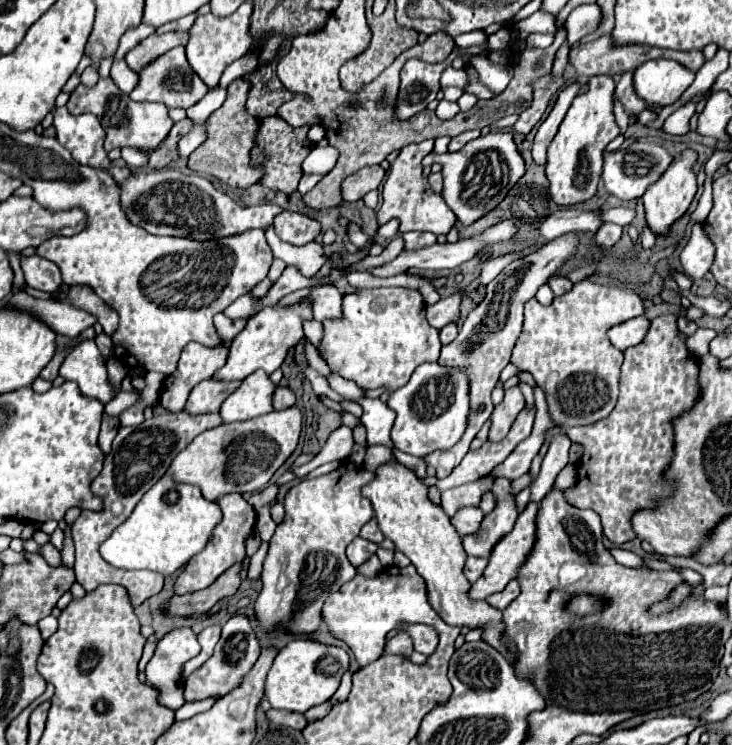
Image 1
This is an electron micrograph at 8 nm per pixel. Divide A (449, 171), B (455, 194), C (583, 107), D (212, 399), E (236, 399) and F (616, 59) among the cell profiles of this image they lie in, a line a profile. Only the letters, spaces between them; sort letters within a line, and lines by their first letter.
A B
C
D
E
F

